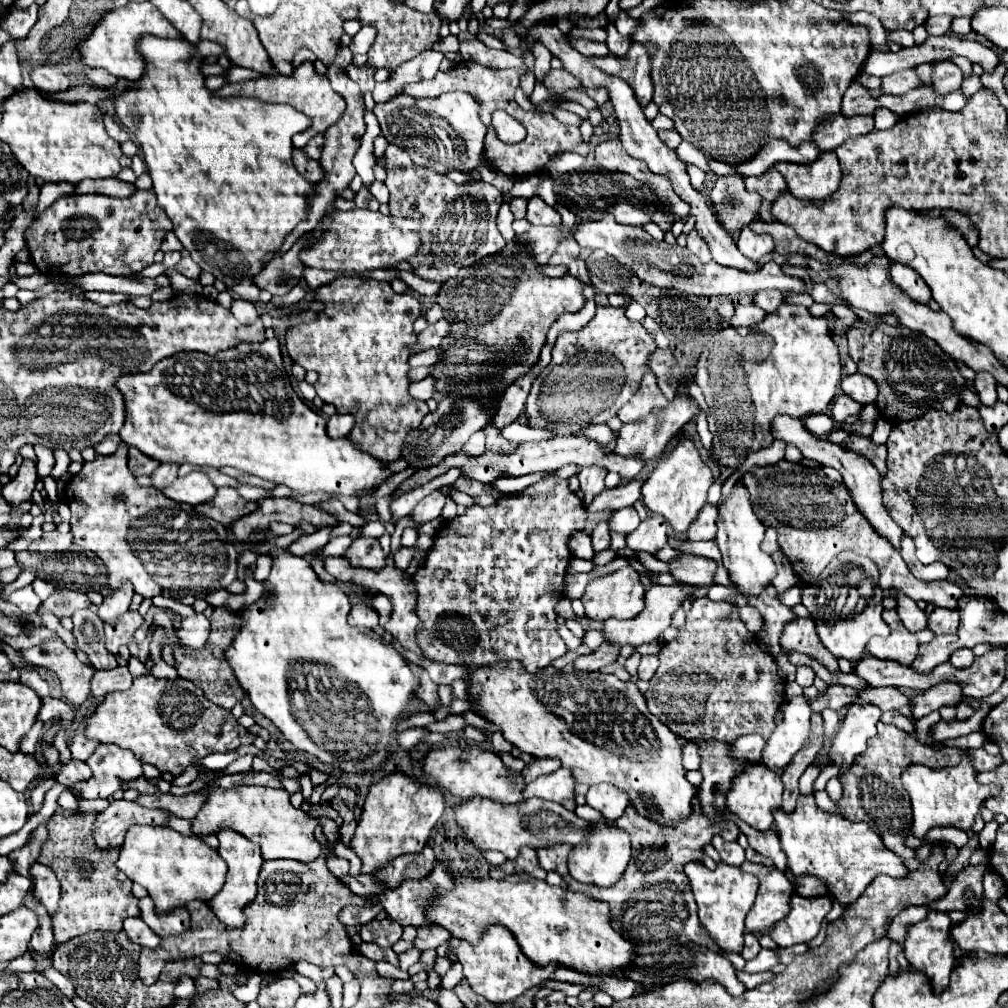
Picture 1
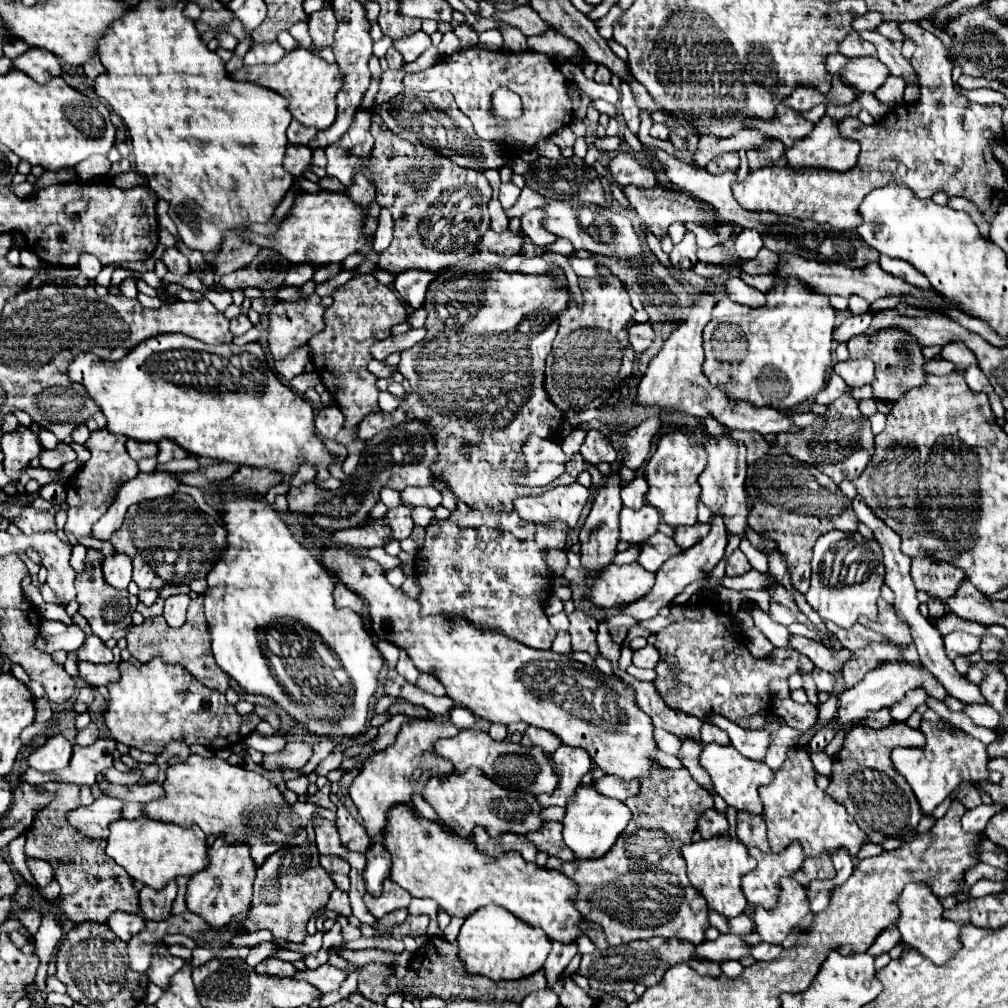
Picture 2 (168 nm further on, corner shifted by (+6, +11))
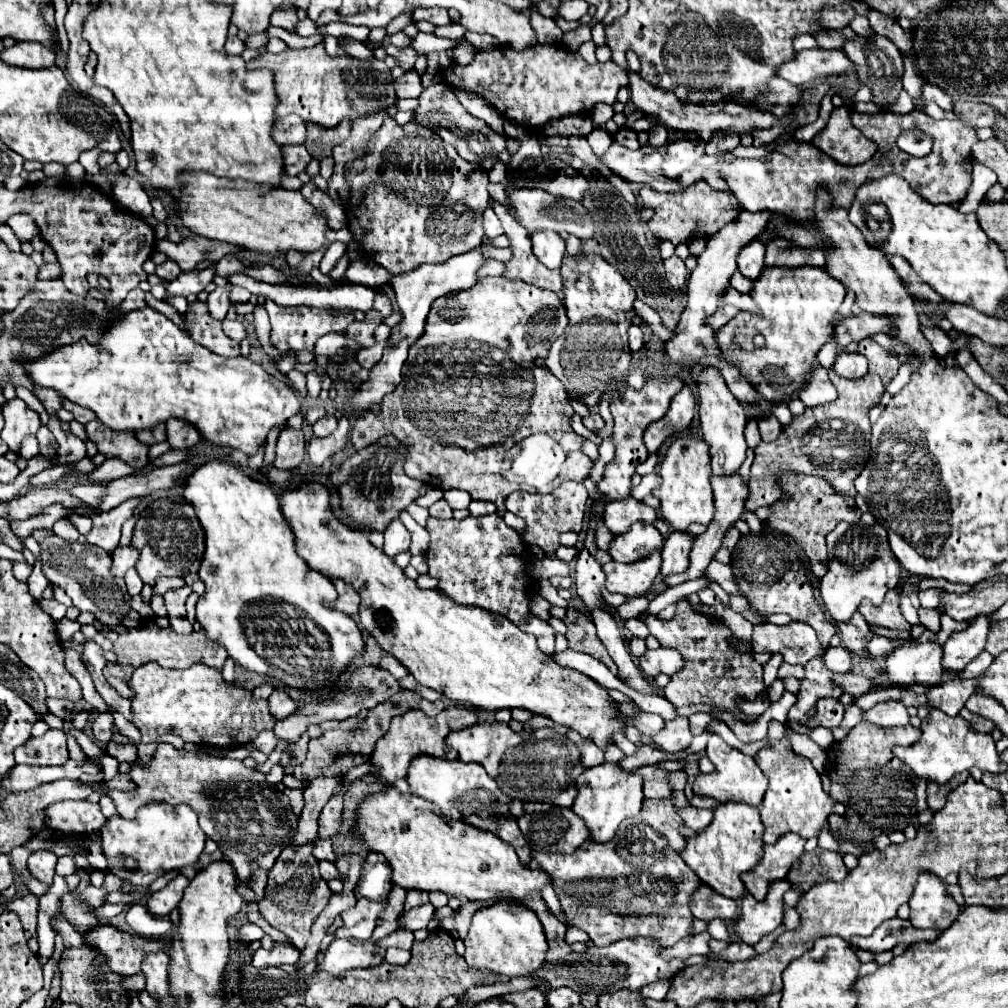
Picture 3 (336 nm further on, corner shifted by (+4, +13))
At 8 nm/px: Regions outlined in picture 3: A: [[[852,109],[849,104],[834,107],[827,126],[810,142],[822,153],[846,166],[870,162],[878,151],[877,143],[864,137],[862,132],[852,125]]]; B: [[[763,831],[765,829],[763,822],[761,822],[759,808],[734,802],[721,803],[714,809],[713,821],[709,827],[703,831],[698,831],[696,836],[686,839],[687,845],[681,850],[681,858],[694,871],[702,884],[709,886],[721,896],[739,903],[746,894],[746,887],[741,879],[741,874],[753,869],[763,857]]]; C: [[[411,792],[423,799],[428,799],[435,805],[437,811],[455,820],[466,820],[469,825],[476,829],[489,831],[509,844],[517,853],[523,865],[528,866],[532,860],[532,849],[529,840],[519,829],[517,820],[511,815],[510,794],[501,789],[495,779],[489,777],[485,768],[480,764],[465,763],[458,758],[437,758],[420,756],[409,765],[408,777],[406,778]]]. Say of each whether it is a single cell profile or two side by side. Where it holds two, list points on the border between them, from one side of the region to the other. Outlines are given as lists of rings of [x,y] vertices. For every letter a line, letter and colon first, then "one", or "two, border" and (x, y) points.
A: one
B: one
C: two, border (511, 817), (481, 817), (473, 814), (465, 819)

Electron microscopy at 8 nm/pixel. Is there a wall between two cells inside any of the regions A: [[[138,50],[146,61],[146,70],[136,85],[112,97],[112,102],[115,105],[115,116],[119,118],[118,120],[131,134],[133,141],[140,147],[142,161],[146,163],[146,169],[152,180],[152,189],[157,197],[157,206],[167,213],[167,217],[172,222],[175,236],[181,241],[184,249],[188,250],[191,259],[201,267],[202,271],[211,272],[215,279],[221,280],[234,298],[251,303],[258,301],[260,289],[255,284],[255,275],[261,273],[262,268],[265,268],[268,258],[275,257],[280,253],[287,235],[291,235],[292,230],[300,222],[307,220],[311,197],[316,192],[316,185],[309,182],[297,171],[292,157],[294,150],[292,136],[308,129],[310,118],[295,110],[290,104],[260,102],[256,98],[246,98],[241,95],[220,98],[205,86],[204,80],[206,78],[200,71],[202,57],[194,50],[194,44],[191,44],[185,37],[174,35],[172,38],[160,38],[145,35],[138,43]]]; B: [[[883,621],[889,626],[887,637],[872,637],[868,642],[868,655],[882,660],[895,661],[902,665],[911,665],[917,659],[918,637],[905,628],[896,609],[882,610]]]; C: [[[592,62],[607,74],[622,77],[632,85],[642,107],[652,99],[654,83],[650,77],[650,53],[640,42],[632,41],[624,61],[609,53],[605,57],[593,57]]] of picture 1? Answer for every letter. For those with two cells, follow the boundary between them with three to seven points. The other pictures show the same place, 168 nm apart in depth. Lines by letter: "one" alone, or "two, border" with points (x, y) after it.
A: one
B: one
C: one

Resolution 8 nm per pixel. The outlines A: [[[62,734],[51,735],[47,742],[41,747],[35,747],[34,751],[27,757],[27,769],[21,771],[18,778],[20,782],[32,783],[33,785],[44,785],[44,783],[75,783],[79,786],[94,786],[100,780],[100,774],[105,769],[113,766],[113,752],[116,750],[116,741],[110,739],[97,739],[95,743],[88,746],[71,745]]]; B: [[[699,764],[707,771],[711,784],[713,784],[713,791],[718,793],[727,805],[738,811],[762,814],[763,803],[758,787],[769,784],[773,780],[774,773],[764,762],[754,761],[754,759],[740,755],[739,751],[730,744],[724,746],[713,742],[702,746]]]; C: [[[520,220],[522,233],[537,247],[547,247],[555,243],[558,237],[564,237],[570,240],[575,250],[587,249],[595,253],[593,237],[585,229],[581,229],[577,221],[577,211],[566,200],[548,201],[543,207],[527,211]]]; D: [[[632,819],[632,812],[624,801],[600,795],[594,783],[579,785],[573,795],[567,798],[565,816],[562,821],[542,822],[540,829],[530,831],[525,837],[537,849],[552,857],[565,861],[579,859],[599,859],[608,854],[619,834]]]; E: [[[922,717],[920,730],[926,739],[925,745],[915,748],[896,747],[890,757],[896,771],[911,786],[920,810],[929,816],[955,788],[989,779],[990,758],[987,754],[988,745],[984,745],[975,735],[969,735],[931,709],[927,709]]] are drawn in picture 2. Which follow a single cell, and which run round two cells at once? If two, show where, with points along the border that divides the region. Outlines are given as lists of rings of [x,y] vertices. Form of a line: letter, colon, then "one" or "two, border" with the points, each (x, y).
A: two, border (74, 746), (69, 762), (62, 768), (49, 771), (41, 771), (32, 767), (28, 768)
B: one
C: two, border (539, 209), (543, 214), (541, 225), (557, 237)
D: two, border (562, 821), (562, 839), (564, 844), (574, 854), (575, 859)
E: one

